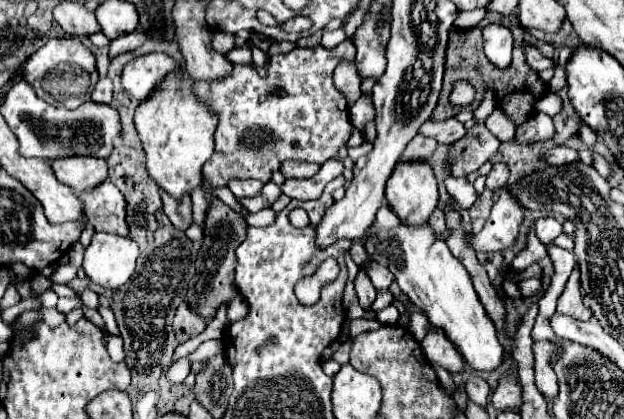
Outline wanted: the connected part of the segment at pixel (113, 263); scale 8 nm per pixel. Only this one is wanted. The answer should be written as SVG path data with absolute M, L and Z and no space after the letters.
M94 233L90 247L84 251L82 267L94 283L118 289L132 277L136 259L138 245L130 237L120 237L114 233Z

